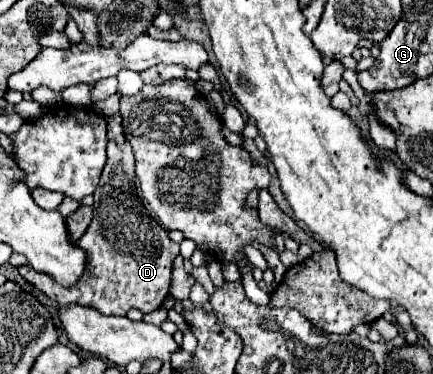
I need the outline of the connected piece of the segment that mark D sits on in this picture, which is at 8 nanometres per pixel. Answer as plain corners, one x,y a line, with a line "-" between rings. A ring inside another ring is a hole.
120,114
108,118
108,162
94,192
92,224
78,244
88,252
88,262
84,276
72,288
54,284
50,276
35,272
32,266
20,266
18,272
60,306
94,306
102,314
114,316
126,316
126,312
132,308
138,308
146,314
162,306
170,290
172,264
180,254
180,246
168,238
168,230
154,222
136,194
134,154
128,140
124,138

